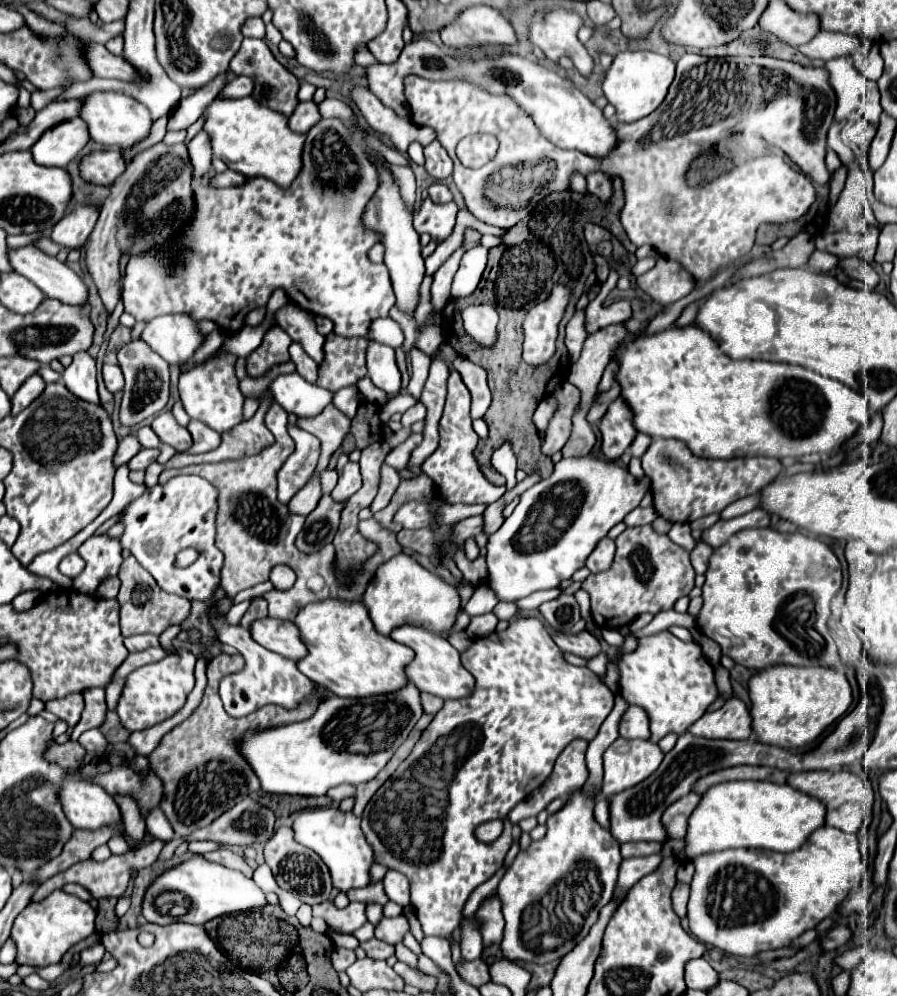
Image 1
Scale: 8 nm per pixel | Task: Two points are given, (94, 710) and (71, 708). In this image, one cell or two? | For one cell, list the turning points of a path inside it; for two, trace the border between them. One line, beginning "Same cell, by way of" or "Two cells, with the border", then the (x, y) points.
Two cells, with the border (73, 728), (75, 727), (75, 724), (77, 724), (77, 722), (81, 719), (81, 714), (84, 708), (84, 698), (82, 693)

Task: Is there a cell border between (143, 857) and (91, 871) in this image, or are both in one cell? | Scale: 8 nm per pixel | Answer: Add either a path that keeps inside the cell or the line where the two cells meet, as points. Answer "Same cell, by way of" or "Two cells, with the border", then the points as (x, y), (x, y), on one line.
Same cell, by way of (117, 869)

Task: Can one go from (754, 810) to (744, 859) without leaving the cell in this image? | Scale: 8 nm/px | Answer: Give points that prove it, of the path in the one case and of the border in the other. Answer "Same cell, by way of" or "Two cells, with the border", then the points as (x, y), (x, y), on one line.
Two cells, with the border (693, 861), (693, 858), (701, 854), (733, 848), (762, 848), (772, 850), (773, 852), (789, 853), (802, 848), (803, 844)

